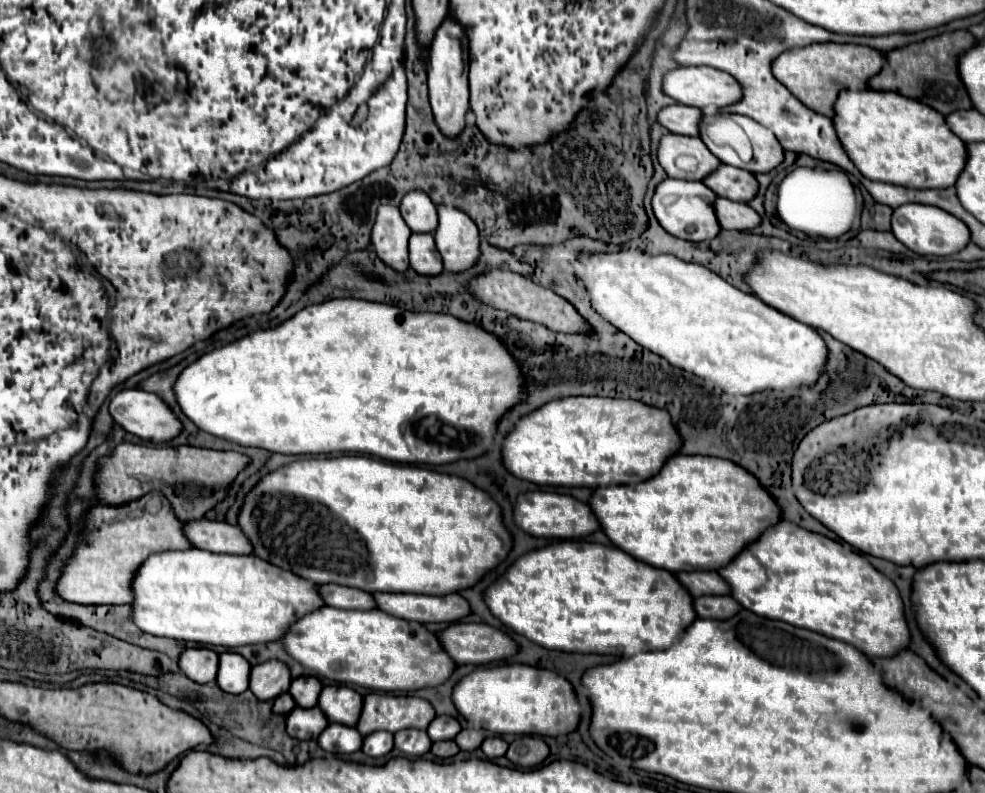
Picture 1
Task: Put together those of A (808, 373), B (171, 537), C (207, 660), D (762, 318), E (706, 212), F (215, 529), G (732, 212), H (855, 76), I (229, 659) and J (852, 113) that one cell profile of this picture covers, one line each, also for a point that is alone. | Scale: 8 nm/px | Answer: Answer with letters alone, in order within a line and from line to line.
A D
B
C
E
F
G
H
I
J

